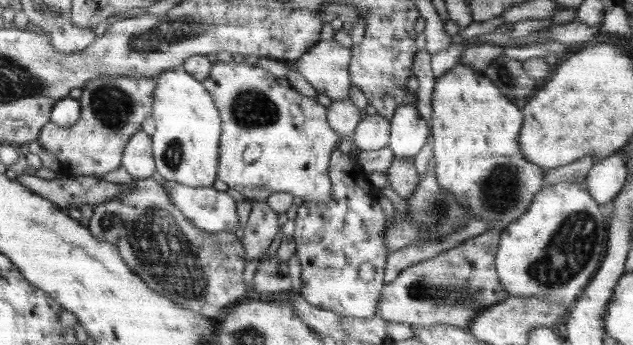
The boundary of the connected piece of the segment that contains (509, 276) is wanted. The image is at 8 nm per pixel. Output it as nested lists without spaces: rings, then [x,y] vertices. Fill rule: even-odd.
[[[559,182],[535,195],[528,211],[500,233],[496,270],[509,296],[538,297],[569,306],[592,281],[608,244],[607,219],[578,182]]]

